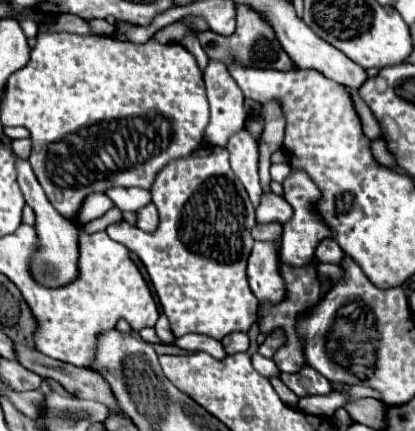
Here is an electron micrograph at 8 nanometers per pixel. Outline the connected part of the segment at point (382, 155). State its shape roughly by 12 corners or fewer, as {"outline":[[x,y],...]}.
{"outline":[[384,139],[372,141],[372,153],[378,163],[398,167],[392,153],[384,145]]}

